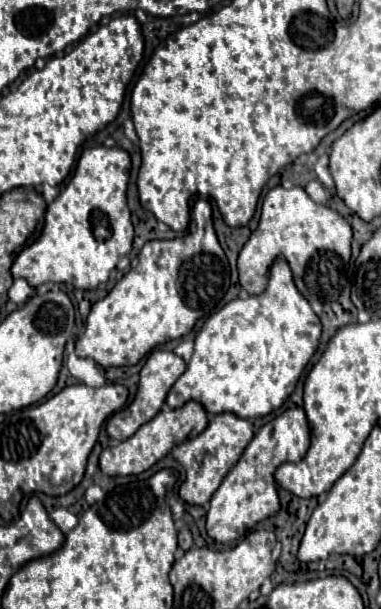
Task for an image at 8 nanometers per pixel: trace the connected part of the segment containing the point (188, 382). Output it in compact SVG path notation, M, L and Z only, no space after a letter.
M278 259L270 267L268 287L260 295L248 299L234 299L206 319L200 333L196 335L192 359L188 361L188 367L182 373L182 377L168 391L166 405L170 409L176 409L182 407L186 401L198 401L210 415L228 411L242 419L264 417L276 411L284 403L284 399L294 391L296 381L302 375L306 363L316 353L320 335L320 319L316 317L308 301L298 293L288 263L284 259Z

